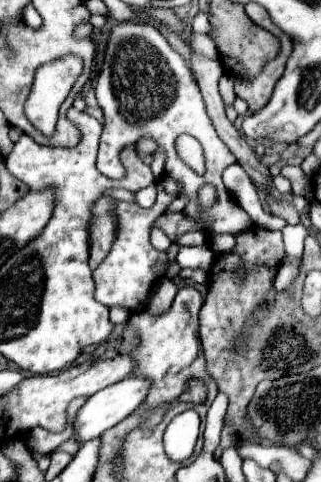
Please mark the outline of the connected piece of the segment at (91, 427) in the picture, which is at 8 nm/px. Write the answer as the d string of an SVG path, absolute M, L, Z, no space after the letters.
M125 377L119 383L113 383L101 391L97 391L93 397L87 399L87 403L77 411L75 419L73 419L73 431L75 431L75 439L79 443L87 443L91 439L97 439L101 433L105 433L107 429L115 427L119 421L123 421L127 415L131 415L137 405L143 401L143 397L147 395L149 389L149 381L141 379L141 377Z

